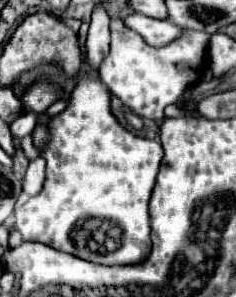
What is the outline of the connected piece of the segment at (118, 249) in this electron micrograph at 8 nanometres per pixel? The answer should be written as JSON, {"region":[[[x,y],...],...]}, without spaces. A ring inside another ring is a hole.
{"region":[[[96,74],[78,78],[70,106],[52,118],[50,134],[52,140],[44,152],[38,152],[30,140],[30,134],[20,140],[20,148],[28,160],[44,156],[46,160],[46,182],[38,196],[28,198],[24,204],[16,206],[16,230],[24,240],[42,242],[56,250],[74,254],[82,260],[98,264],[138,264],[150,254],[150,220],[148,220],[148,202],[156,184],[160,170],[160,160],[164,156],[160,142],[140,138],[128,132],[112,114],[110,90],[98,80]]]}

